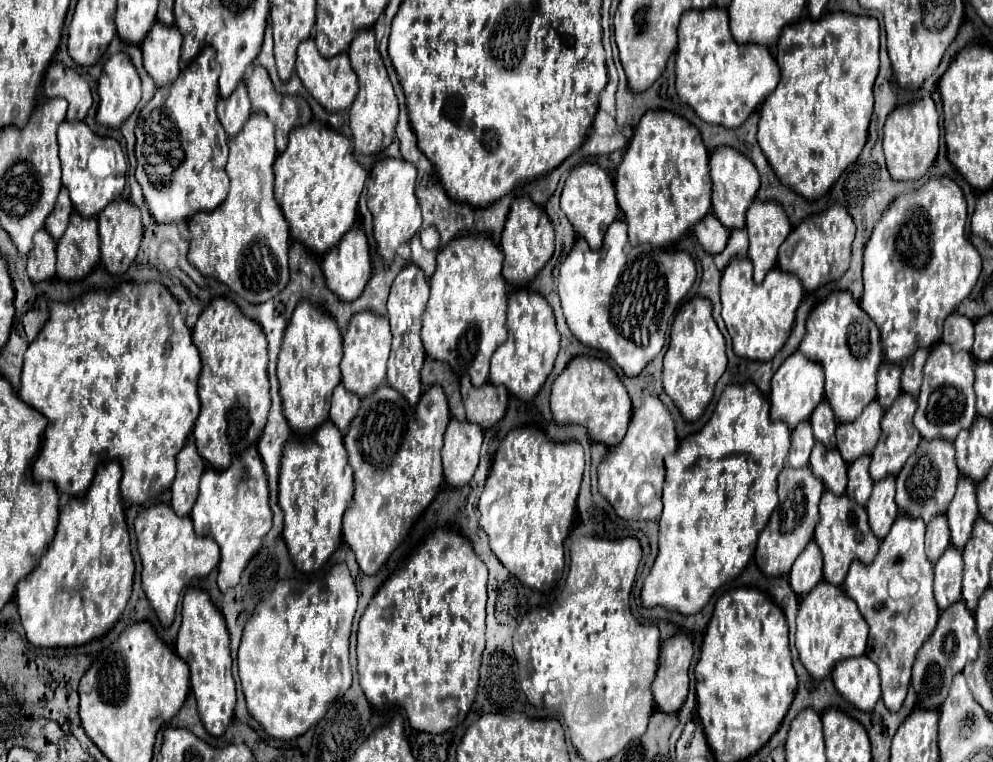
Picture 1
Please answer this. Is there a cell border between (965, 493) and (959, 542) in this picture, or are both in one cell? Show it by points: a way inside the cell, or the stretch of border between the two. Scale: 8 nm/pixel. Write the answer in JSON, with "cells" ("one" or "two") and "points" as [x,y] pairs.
{"cells":"one","points":[[955,524]]}

